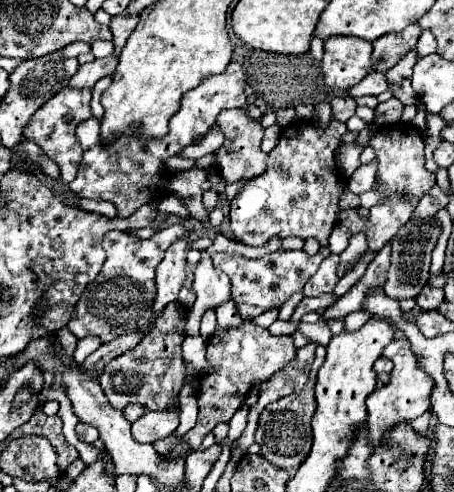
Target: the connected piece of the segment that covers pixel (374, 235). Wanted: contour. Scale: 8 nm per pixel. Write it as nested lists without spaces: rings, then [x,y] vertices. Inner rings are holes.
[[[399,122],[399,124],[393,124],[393,126],[381,128],[379,134],[375,134],[369,140],[369,146],[377,154],[379,166],[377,166],[375,186],[379,188],[379,192],[383,192],[383,198],[377,206],[371,208],[371,216],[367,220],[361,220],[357,210],[341,210],[339,226],[349,228],[353,234],[355,232],[365,232],[367,242],[369,242],[369,250],[377,252],[411,218],[415,206],[421,200],[421,196],[417,192],[427,192],[429,194],[429,190],[435,184],[435,174],[425,168],[425,156],[423,156],[425,142],[423,142],[421,132],[417,128],[413,128],[411,124]]]

